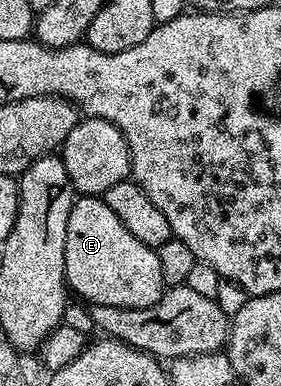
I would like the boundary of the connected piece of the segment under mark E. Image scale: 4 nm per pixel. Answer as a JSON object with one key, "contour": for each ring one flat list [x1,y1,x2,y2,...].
{"contour":[[80,196,72,203,72,207,70,208,70,220,66,220,66,260,64,261,64,279,68,282,69,291,71,291,77,299,83,300,88,304,106,304,114,308,150,308,162,295,164,295,166,289,164,277,162,276,162,264,158,264,156,250,153,249,153,247,142,244,142,240,137,240,137,238,127,230,126,224,122,224,122,220,118,220,118,216,114,216,114,212,110,212,110,208,105,204,103,197,100,196]]}

